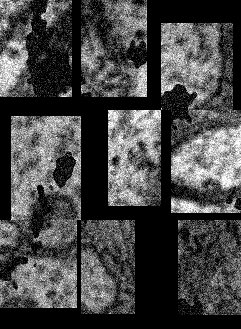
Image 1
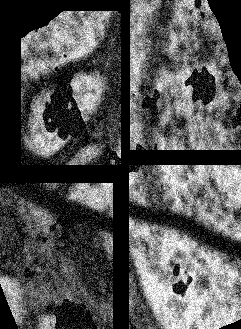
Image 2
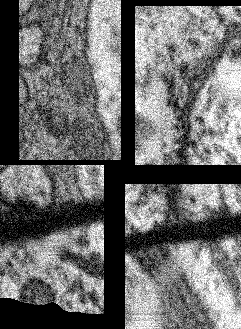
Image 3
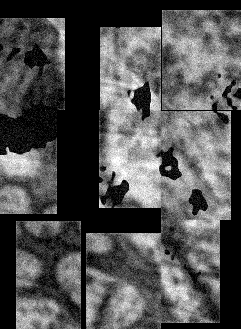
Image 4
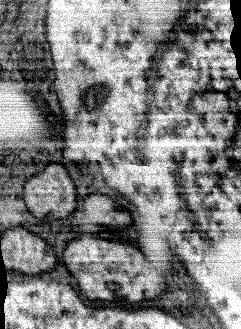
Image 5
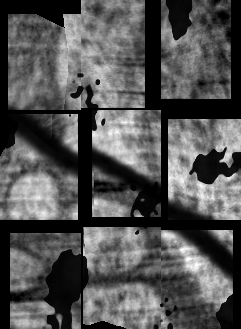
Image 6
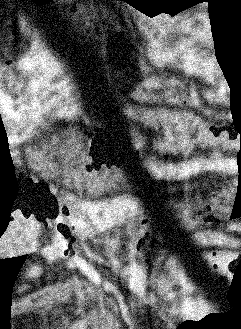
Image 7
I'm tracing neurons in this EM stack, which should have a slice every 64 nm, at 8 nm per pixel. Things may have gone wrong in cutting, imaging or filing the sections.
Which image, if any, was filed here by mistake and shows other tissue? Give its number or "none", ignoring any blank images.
7

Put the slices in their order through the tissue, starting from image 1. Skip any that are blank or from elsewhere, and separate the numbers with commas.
1, 3, 5, 2, 6, 4

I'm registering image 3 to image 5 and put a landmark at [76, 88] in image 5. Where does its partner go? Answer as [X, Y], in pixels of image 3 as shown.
[114, 113]

